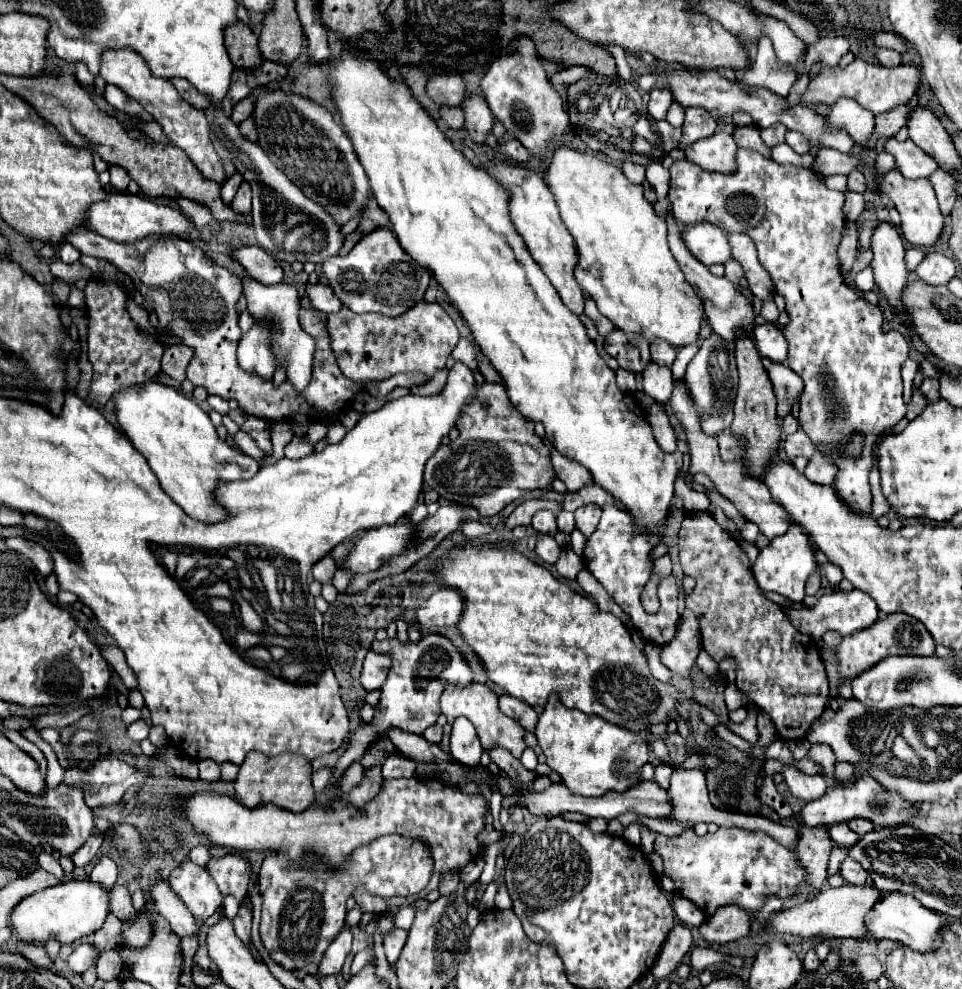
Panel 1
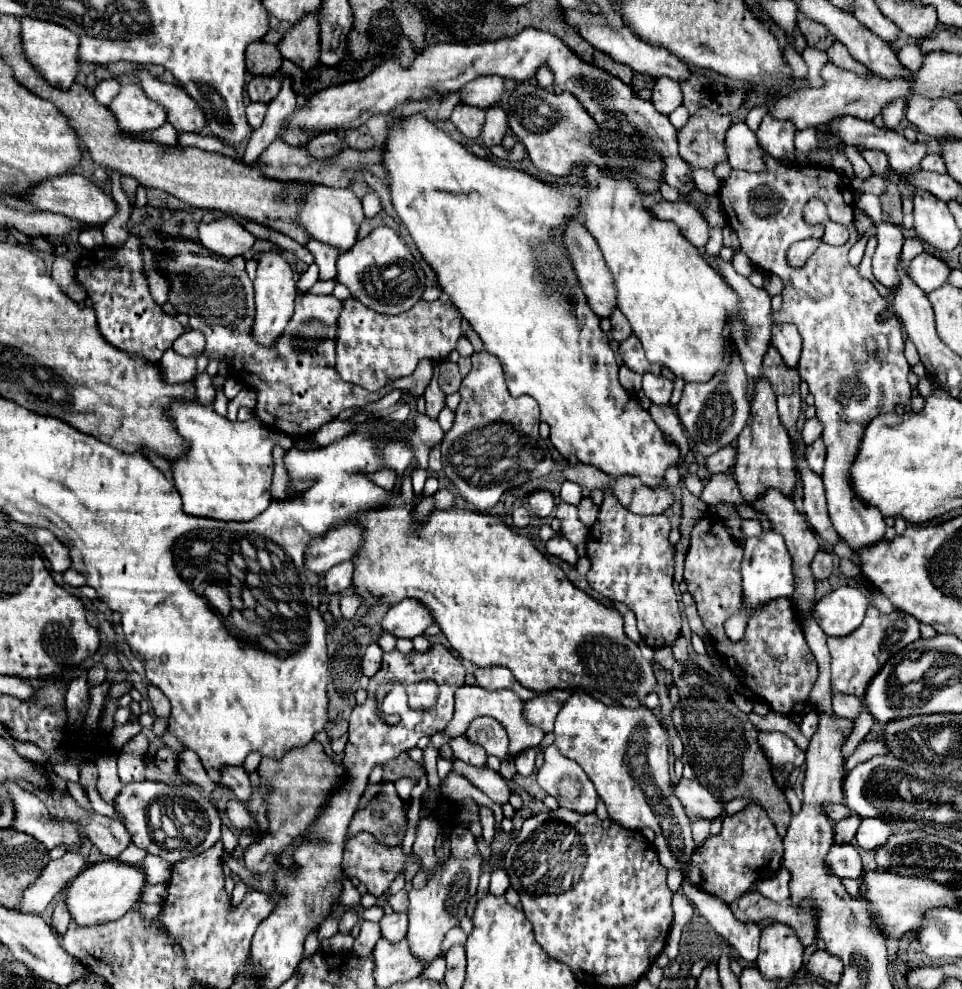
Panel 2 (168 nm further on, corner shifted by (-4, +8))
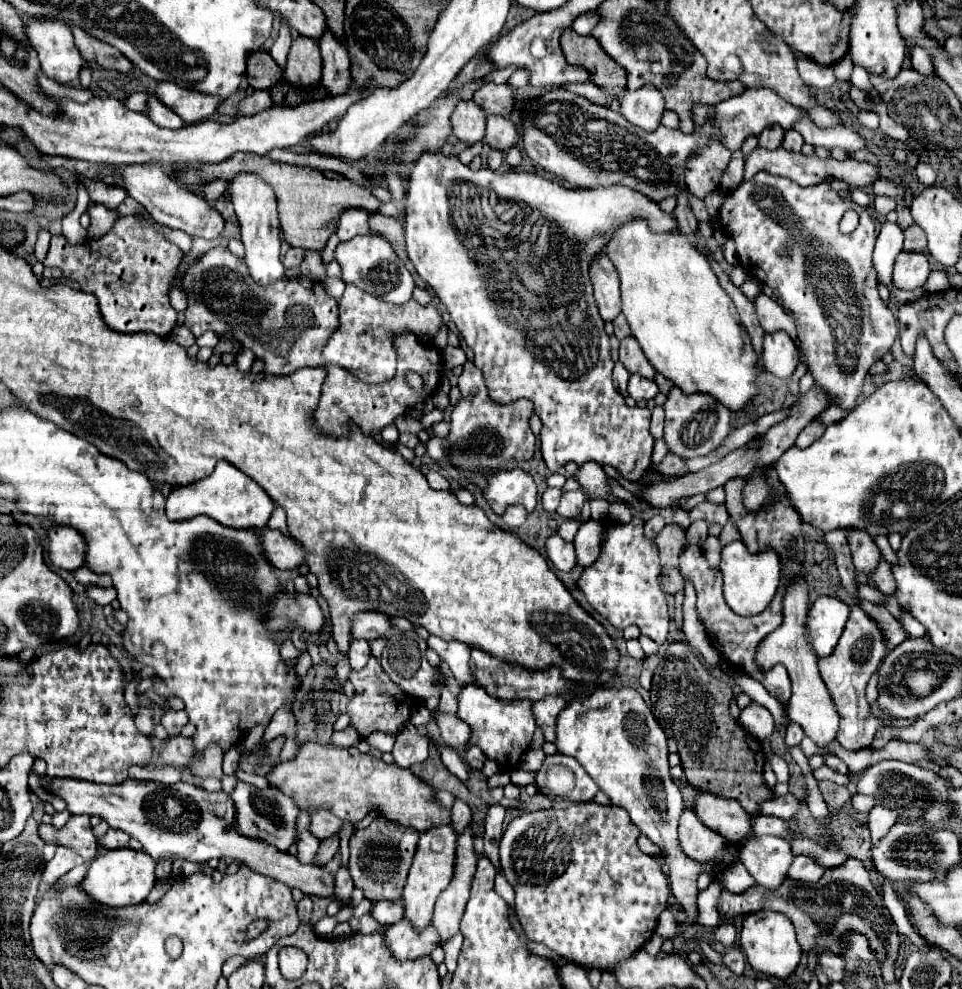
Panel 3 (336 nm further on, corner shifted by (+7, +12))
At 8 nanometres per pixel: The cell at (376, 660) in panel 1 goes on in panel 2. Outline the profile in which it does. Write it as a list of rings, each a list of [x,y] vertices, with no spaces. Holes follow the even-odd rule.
[[[370,644],[366,648],[366,654],[362,658],[362,672],[366,676],[374,676],[378,670],[380,670],[380,664],[382,664],[382,650],[378,644]]]

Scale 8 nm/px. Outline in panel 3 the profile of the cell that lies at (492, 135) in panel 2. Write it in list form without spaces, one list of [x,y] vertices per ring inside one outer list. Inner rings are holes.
[[[487,116],[485,142],[495,150],[507,152],[511,146],[515,146],[519,142],[519,130],[509,118]]]

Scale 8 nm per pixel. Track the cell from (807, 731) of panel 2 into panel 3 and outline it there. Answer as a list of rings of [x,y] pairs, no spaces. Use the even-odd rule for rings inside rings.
[[[789,724],[787,726],[787,734],[785,734],[785,746],[787,748],[793,748],[793,746],[799,746],[801,740],[803,740],[803,732],[801,728],[797,728],[797,724]]]

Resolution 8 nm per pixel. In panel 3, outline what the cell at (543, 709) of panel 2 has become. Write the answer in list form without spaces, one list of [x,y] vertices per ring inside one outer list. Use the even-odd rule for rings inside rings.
[[[547,696],[545,700],[539,700],[533,704],[533,712],[535,712],[535,720],[537,720],[537,726],[543,728],[545,732],[545,738],[549,742],[555,742],[557,738],[557,716],[559,712],[567,706],[567,702],[561,698],[561,696]]]

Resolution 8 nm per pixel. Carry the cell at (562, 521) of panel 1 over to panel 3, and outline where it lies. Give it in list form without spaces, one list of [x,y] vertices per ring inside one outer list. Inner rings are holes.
[[[547,488],[541,496],[541,504],[547,512],[555,512],[557,510],[557,504],[559,504],[559,498],[561,498],[561,490],[559,488]]]

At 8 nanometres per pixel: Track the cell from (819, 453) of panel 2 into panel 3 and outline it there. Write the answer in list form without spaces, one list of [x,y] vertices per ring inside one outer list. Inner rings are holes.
[[[811,422],[811,424],[807,424],[803,430],[801,430],[801,434],[797,436],[797,446],[799,448],[805,448],[805,446],[809,446],[809,444],[813,444],[817,438],[821,438],[821,434],[825,432],[825,424],[821,424],[821,422]]]

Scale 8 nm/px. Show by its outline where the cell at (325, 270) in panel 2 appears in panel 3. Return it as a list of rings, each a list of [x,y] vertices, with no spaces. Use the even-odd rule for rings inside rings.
[[[333,234],[333,236],[329,238],[329,242],[327,242],[327,246],[321,250],[321,256],[323,256],[323,262],[325,262],[325,264],[329,264],[329,262],[335,258],[335,248],[337,248],[337,244],[339,244],[339,238]]]

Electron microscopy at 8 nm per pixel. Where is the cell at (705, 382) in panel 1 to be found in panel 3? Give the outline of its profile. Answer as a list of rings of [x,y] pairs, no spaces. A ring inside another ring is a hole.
[[[671,388],[667,394],[667,402],[663,404],[665,410],[665,434],[663,440],[671,454],[679,458],[697,458],[713,452],[719,448],[719,444],[725,440],[725,436],[731,432],[731,412],[713,400],[713,396],[685,396],[679,388]]]

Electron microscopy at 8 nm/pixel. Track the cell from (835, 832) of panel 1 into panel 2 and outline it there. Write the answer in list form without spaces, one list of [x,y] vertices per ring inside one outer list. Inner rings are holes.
[[[862,818],[858,832],[856,832],[856,842],[858,846],[872,850],[876,848],[876,844],[884,844],[884,840],[888,840],[892,832],[894,828],[880,818]]]

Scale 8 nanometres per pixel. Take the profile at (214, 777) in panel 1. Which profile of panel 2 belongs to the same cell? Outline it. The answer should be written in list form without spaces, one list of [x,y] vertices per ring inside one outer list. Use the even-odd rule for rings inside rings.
[[[222,766],[220,768],[220,782],[224,786],[228,786],[240,802],[250,800],[252,788],[250,788],[248,774],[246,774],[246,770],[242,766]]]

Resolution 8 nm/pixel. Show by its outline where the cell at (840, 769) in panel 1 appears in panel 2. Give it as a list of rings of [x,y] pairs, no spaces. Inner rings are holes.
[[[866,707],[860,713],[854,722],[853,731],[846,739],[842,747],[842,756],[847,759],[855,751],[856,747],[864,739],[870,731],[872,725],[875,723],[874,717],[870,714]]]

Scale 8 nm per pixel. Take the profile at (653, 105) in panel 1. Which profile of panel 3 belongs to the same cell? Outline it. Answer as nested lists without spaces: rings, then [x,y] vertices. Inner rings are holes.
[[[639,88],[635,92],[625,92],[619,100],[621,114],[635,126],[653,132],[661,124],[665,112],[663,96],[655,88]]]

